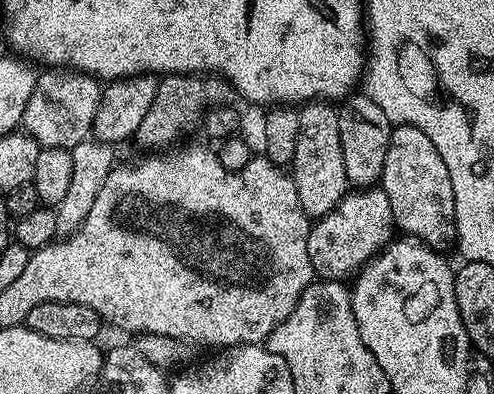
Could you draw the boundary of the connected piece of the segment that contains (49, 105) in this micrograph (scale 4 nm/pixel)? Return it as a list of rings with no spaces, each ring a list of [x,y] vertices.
[[[46,69],[38,75],[22,114],[21,126],[37,141],[39,148],[74,147],[91,138],[103,84],[92,75],[73,69]]]

